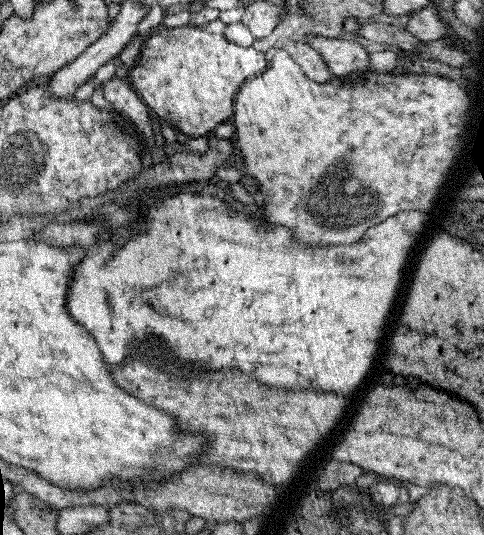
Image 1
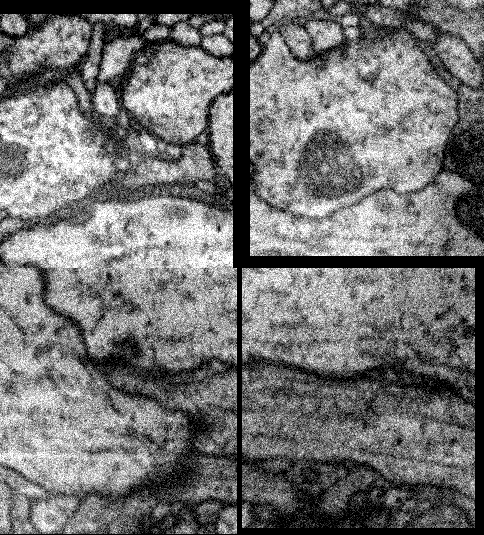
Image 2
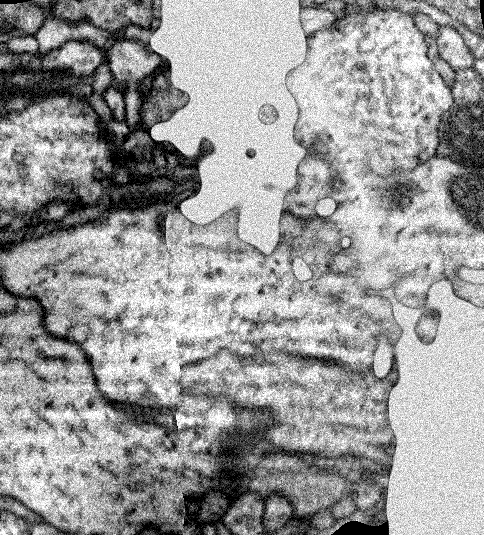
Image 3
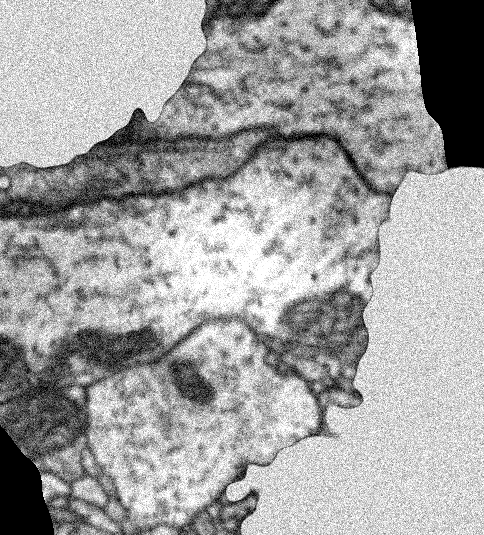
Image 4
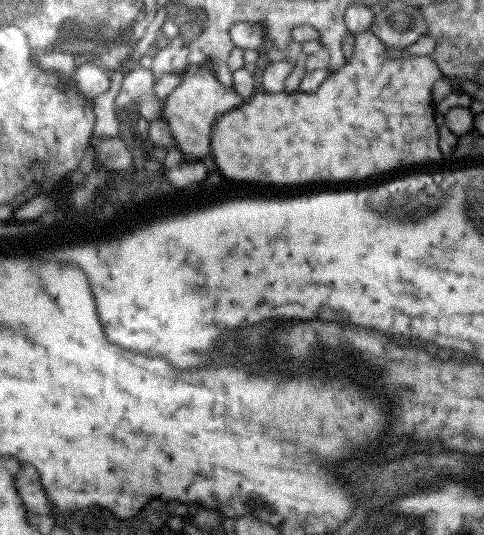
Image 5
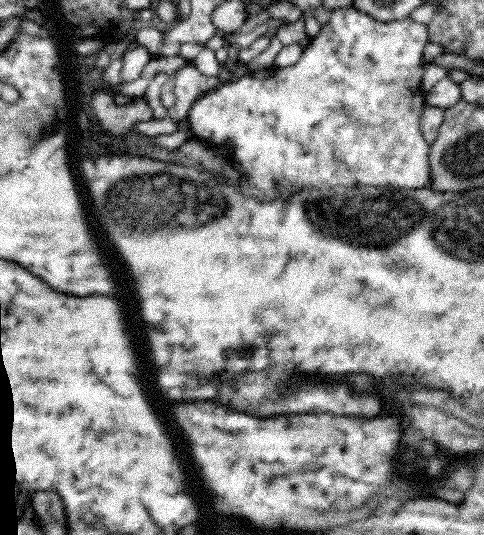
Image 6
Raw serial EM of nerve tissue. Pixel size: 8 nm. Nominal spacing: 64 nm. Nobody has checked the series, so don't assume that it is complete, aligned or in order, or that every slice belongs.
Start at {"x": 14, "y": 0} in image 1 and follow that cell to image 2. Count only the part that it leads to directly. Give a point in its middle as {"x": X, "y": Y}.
{"x": 12, "y": 22}

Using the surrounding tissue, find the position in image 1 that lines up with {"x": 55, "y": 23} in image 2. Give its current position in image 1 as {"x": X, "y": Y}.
{"x": 69, "y": 12}

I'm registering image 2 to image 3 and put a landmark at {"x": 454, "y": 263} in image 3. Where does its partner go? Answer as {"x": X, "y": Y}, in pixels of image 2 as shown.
{"x": 447, "y": 284}

